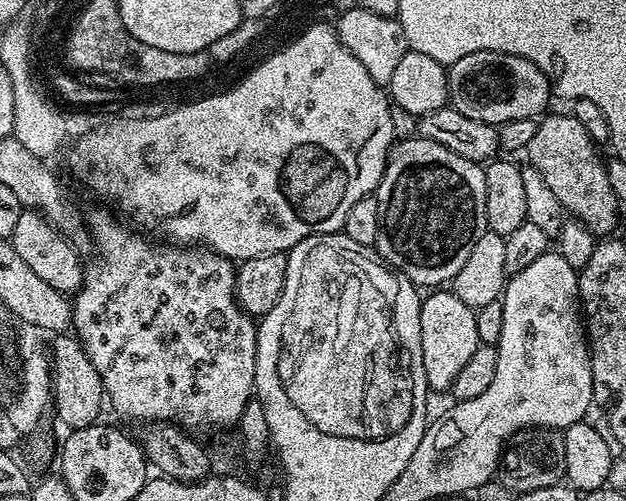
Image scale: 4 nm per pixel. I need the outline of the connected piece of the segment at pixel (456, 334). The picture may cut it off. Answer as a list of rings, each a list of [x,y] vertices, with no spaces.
[[[439,288],[420,301],[421,308],[421,360],[425,364],[425,380],[432,391],[450,391],[457,372],[473,357],[481,345],[477,336],[475,311],[465,300],[458,298],[450,289]]]

